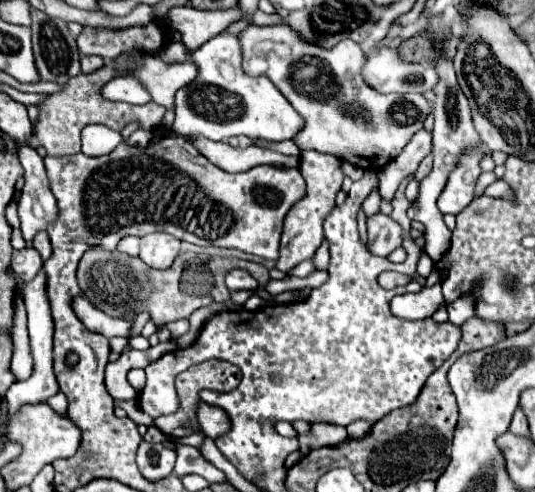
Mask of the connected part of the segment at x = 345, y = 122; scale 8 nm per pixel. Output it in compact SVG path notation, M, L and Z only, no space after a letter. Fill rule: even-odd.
M277 23L265 27L251 25L239 35L239 41L245 73L253 77L267 75L305 119L305 129L293 139L301 149L315 149L341 157L361 169L379 171L403 151L419 129L423 129L423 121L431 111L431 103L419 93L413 93L411 99L401 99L401 95L381 95L371 89L361 79L365 53L361 45L351 39L343 39L333 49L321 49L301 41L287 25ZM343 103L357 105L361 111L351 117L343 113Z

